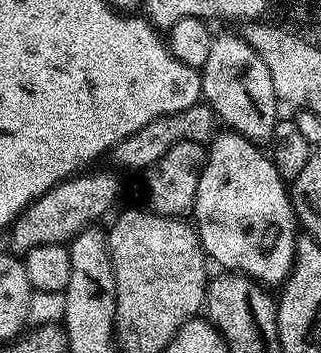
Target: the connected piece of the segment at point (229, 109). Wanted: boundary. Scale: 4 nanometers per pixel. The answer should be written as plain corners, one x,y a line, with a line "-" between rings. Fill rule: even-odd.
218,33
207,55
207,64
199,67
201,92
204,101
230,131
239,133
258,144
272,139
273,129
279,120
279,99
275,84
271,84
271,72
263,64
263,56
251,43
237,34
-
265,138
265,139
264,139

